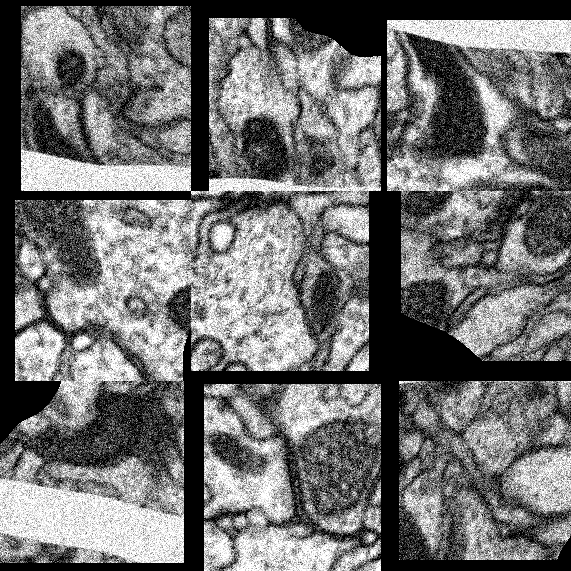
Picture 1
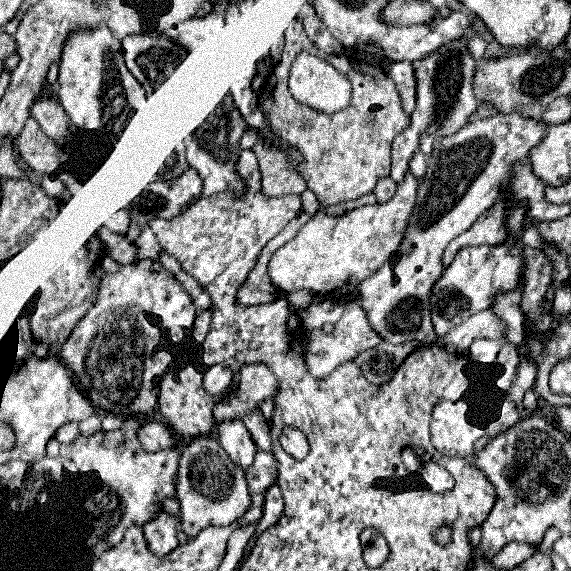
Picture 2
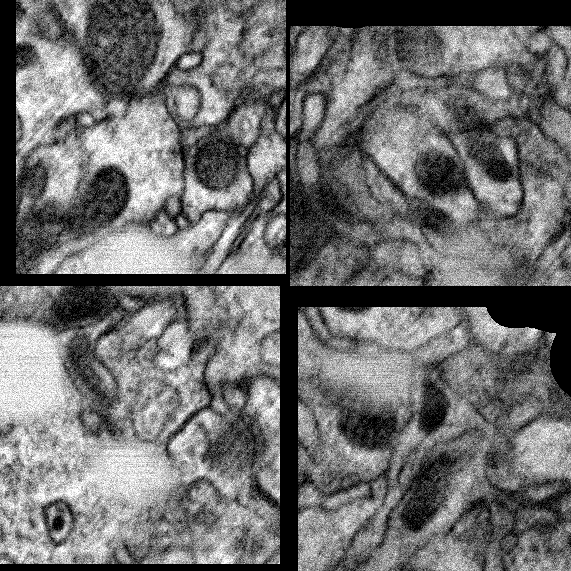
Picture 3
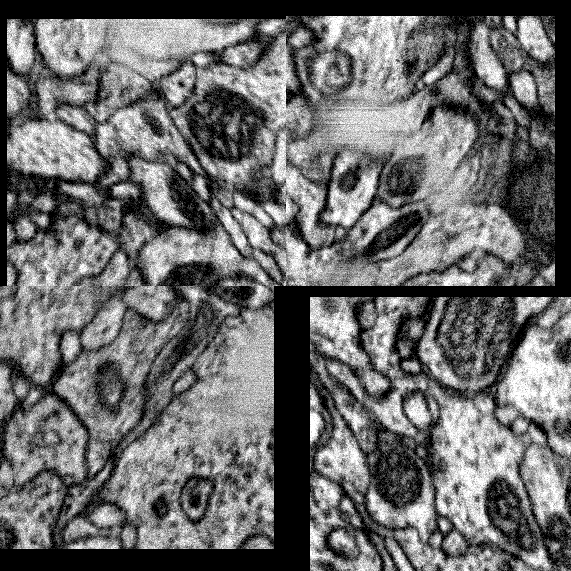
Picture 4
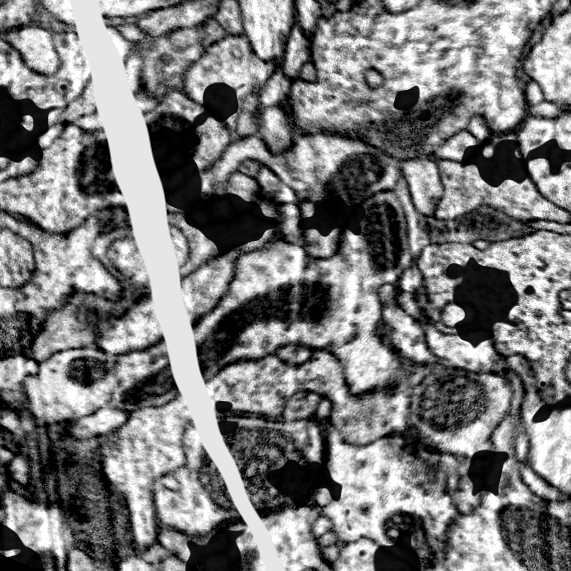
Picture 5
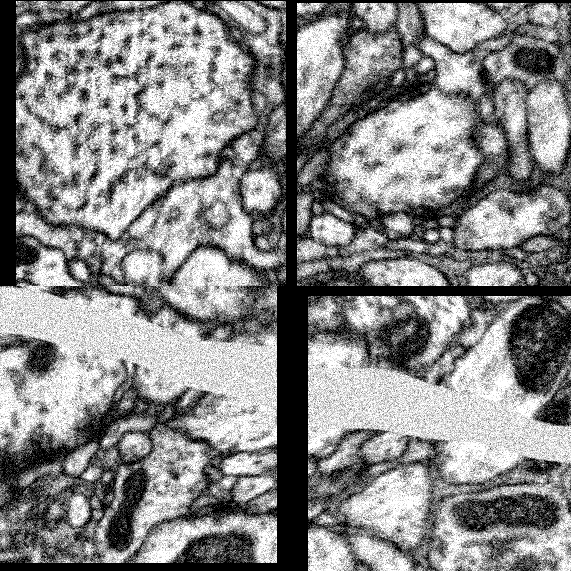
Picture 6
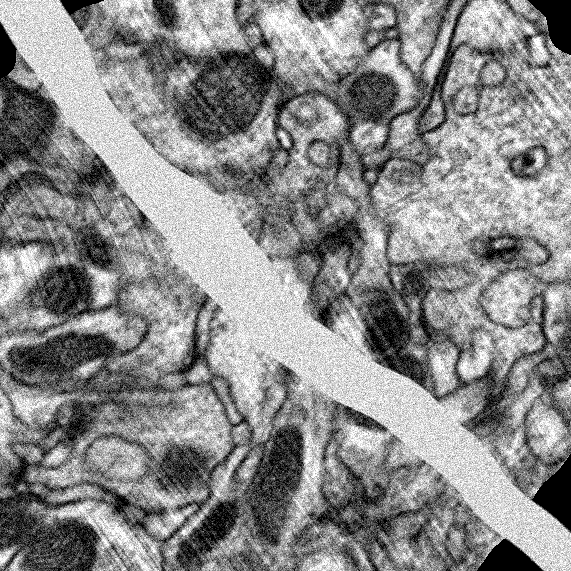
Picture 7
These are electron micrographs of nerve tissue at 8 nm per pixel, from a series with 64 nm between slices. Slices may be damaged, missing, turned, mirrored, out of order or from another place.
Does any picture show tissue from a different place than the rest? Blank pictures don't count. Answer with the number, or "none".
6

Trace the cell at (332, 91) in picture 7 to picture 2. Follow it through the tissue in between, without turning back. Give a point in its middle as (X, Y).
(153, 437)

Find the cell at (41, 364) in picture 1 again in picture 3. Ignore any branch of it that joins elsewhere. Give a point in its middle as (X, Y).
(227, 456)

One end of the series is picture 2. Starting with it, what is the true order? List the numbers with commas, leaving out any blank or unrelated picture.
2, 7, 3, 4, 5, 1

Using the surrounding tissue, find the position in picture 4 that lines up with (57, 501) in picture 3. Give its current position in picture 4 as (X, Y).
(199, 476)

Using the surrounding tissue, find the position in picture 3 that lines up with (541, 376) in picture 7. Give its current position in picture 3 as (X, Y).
(232, 381)

